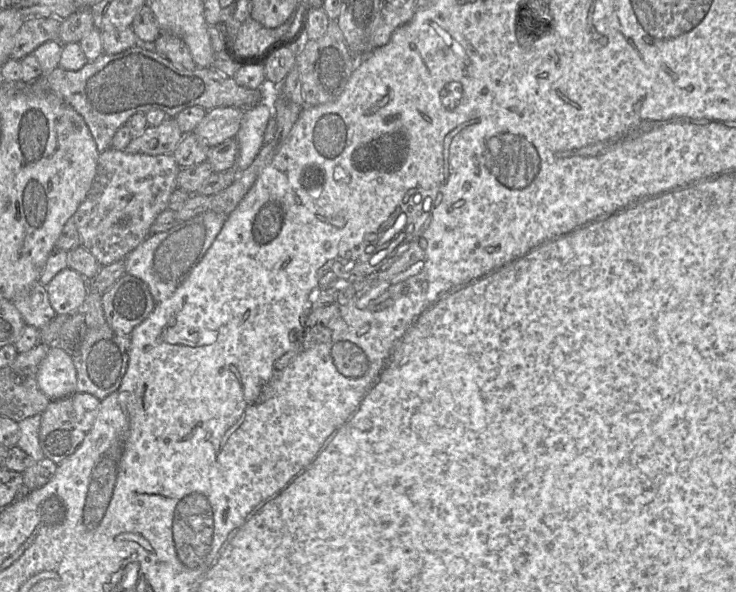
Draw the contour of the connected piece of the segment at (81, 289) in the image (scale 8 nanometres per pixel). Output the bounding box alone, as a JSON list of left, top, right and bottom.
[46,267,89,315]

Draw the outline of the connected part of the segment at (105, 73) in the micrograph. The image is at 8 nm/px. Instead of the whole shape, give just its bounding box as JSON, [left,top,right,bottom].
[46,45,279,153]

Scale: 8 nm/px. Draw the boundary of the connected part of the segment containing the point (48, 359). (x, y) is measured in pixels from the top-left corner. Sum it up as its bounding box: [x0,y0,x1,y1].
[37,346,77,400]

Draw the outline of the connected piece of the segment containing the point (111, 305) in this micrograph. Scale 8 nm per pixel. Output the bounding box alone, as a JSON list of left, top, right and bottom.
[102,273,155,336]

